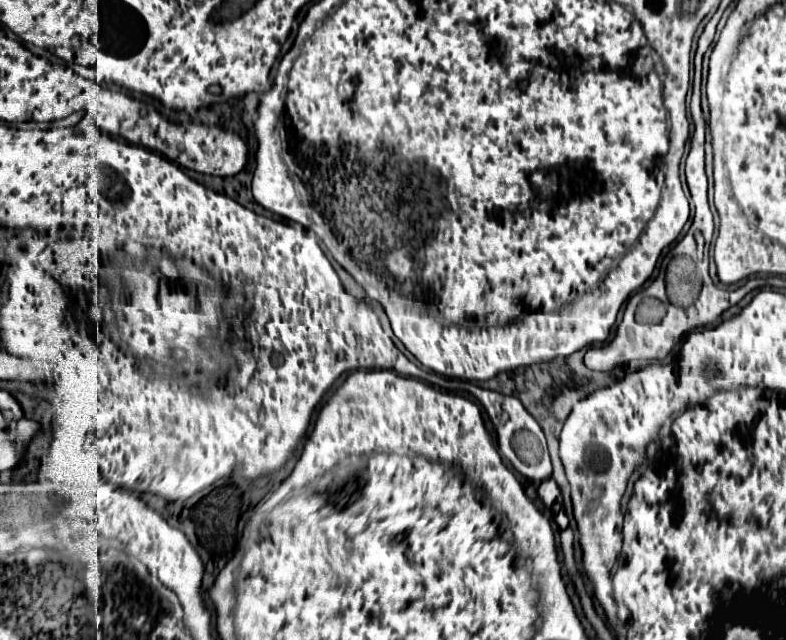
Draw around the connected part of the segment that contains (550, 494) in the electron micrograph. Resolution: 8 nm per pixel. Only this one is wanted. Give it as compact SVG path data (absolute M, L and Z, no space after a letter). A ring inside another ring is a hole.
M547 479L539 485L537 489L538 496L543 499L543 503L547 507L555 505L555 503L563 503L563 497L561 497L561 491L559 491L559 485L553 479Z

